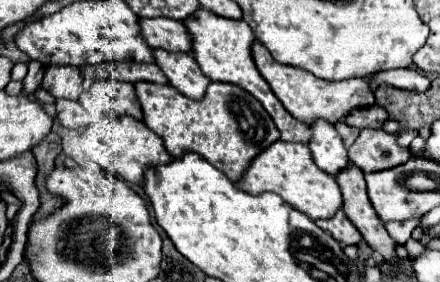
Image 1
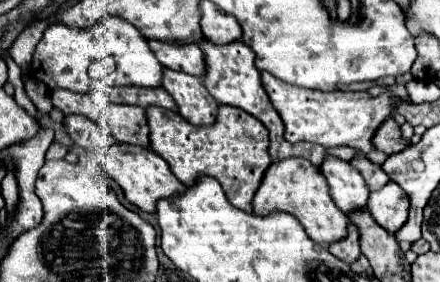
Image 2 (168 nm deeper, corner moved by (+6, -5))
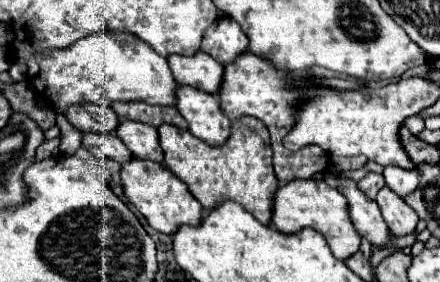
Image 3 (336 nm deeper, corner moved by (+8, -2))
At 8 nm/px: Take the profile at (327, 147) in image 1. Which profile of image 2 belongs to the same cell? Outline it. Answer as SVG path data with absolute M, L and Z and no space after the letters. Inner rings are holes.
M326 153L324 161L320 165L320 171L328 181L334 203L344 213L350 213L354 209L366 209L370 191L362 179L362 175L354 167L350 167L350 163Z

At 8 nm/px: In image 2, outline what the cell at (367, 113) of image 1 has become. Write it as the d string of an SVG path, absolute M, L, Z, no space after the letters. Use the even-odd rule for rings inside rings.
M388 117L374 133L372 137L372 145L380 151L384 151L386 155L392 155L392 153L398 153L402 151L404 147L408 147L408 141L402 139L402 133L400 133L400 127L396 125L396 121L392 117Z

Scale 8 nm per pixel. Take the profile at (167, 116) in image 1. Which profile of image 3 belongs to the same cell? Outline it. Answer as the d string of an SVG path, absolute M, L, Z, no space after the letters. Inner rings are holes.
M240 118L232 124L232 136L226 144L212 148L200 138L194 138L188 130L176 126L160 126L160 144L168 170L172 170L192 192L192 196L208 212L220 202L232 200L244 206L264 226L272 222L272 194L278 190L278 178L272 170L272 146L268 128L258 118Z

